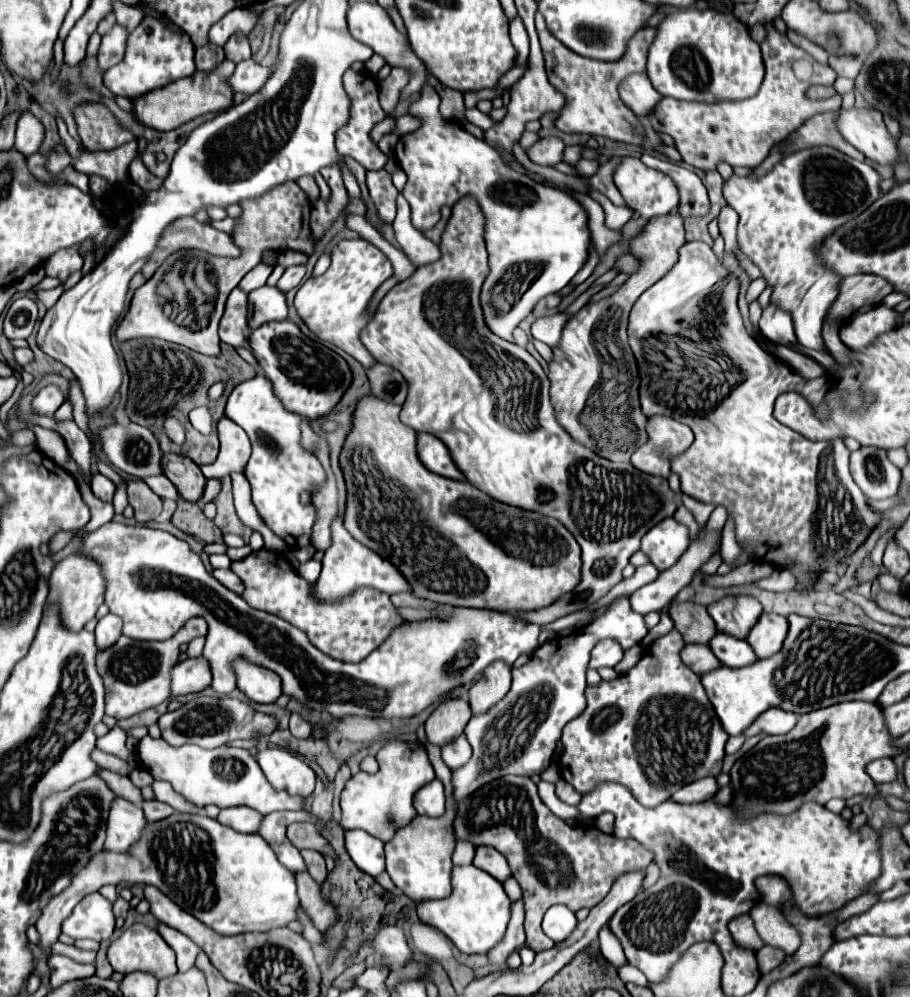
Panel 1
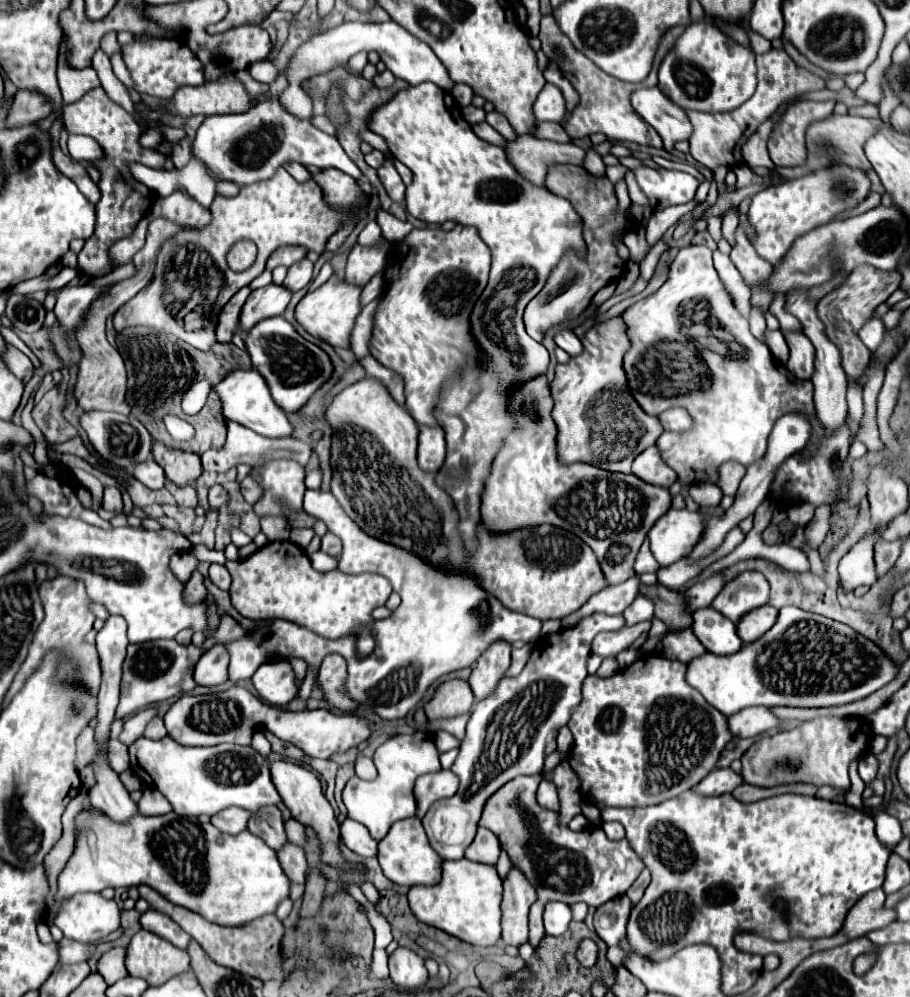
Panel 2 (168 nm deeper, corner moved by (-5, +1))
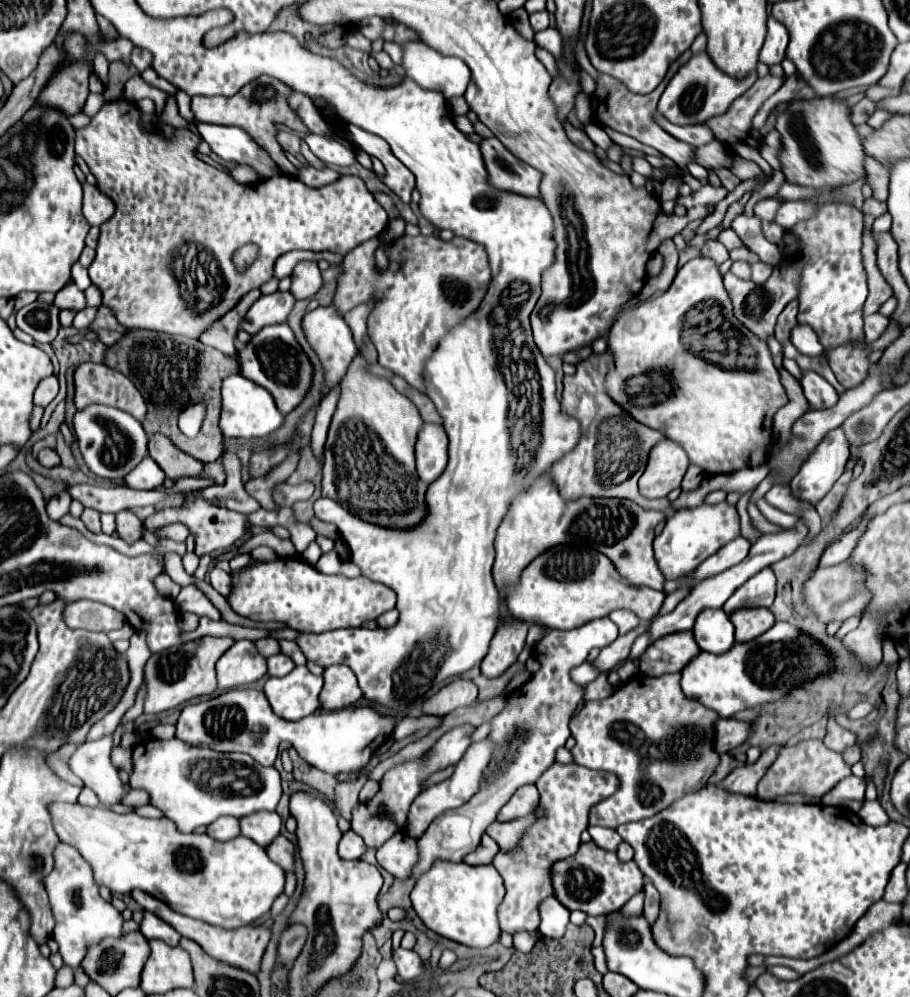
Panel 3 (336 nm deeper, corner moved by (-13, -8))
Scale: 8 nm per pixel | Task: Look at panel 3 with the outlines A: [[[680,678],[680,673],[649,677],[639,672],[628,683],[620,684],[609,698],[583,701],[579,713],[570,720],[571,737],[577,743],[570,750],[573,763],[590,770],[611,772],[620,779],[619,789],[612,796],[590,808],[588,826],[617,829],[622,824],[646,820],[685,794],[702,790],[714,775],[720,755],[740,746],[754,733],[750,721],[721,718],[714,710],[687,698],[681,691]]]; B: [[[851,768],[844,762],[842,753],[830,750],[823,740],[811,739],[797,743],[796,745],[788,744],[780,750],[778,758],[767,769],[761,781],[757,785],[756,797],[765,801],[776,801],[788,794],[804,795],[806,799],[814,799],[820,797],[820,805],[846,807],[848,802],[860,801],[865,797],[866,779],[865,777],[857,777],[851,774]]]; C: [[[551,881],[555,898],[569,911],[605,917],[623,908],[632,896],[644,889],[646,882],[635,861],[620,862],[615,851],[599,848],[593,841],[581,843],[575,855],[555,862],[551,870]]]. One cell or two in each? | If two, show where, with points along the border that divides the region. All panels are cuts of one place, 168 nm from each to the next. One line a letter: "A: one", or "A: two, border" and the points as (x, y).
A: two, border (720, 717), (713, 724), (713, 747), (719, 755)
B: two, border (851, 775), (843, 777), (820, 797)
C: one

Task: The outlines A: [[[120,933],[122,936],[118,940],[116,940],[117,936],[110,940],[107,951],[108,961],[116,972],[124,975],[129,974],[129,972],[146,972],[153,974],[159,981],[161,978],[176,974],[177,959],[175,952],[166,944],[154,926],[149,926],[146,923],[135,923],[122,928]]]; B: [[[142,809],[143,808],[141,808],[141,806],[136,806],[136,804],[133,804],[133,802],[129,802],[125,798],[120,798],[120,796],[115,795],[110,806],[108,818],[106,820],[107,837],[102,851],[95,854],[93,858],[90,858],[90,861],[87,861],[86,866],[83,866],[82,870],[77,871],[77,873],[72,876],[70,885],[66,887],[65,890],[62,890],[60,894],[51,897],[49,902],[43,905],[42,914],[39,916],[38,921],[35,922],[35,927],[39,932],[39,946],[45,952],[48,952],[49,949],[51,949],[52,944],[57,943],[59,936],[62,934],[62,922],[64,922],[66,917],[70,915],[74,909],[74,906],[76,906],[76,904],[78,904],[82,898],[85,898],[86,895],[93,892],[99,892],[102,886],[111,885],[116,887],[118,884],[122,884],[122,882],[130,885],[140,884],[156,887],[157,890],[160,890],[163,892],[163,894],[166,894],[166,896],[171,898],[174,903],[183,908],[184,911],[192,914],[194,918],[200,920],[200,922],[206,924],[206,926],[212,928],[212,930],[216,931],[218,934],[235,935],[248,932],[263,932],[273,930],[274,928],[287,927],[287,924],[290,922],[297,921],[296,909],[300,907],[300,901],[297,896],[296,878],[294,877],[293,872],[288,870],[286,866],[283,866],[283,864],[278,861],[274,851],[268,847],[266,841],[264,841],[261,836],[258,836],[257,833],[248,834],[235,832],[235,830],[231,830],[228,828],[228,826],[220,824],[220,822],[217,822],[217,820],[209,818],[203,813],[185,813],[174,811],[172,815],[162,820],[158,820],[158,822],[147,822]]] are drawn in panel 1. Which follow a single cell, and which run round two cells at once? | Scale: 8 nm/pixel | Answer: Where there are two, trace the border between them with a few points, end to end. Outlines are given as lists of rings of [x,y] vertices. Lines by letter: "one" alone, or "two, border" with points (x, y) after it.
A: one
B: two, border (147, 822), (142, 827), (140, 836), (125, 852), (103, 849)

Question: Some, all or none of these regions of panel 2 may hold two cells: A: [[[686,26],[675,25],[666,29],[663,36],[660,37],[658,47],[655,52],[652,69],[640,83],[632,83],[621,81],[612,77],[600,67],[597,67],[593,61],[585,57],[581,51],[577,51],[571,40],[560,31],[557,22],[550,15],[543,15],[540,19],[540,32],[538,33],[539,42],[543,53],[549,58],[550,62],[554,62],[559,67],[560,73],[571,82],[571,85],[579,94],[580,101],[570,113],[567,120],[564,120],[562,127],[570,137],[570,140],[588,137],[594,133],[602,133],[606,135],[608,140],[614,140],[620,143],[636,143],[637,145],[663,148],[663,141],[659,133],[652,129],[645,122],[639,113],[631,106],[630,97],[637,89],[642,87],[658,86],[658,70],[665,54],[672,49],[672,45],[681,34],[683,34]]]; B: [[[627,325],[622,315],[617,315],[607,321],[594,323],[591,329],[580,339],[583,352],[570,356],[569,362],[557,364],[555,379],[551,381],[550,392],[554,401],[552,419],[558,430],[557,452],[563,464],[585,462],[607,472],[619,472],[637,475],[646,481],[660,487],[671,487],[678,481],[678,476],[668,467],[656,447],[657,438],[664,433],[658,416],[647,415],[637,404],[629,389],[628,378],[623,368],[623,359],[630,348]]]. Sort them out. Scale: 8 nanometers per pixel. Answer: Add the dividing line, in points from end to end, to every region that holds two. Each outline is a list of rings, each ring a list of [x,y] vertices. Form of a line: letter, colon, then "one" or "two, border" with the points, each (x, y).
A: one
B: two, border (655, 445), (653, 444), (645, 448), (632, 461), (632, 471)

